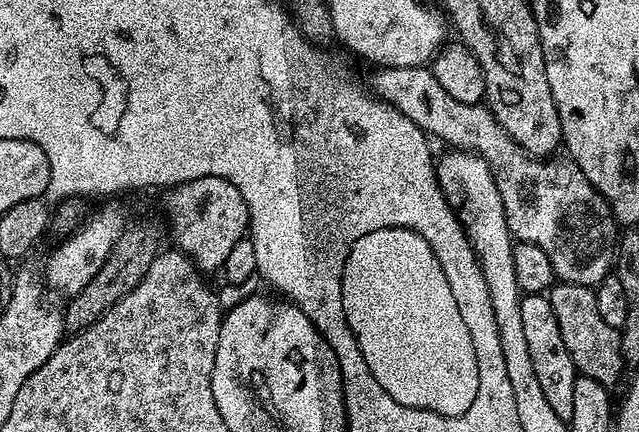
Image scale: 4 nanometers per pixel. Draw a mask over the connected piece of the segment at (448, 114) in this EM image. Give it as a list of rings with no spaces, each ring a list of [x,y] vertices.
[[[430,66],[379,67],[376,72],[369,87],[384,103],[405,113],[428,136],[444,139],[448,148],[473,151],[487,162],[500,191],[512,238],[540,245],[549,254],[560,282],[595,287],[610,274],[617,245],[615,215],[578,165],[566,158],[532,157],[509,137],[490,107],[449,97]]]

